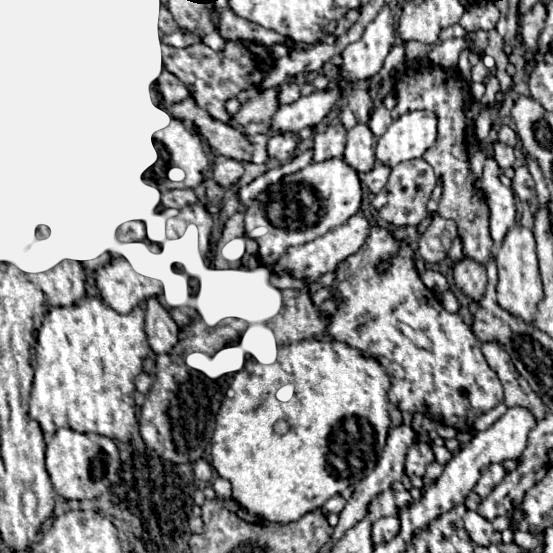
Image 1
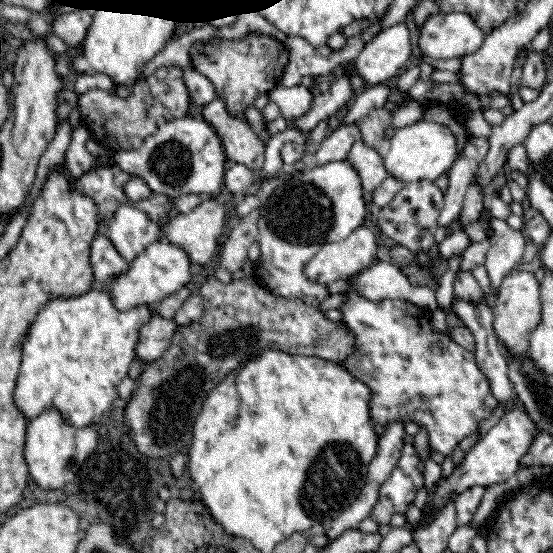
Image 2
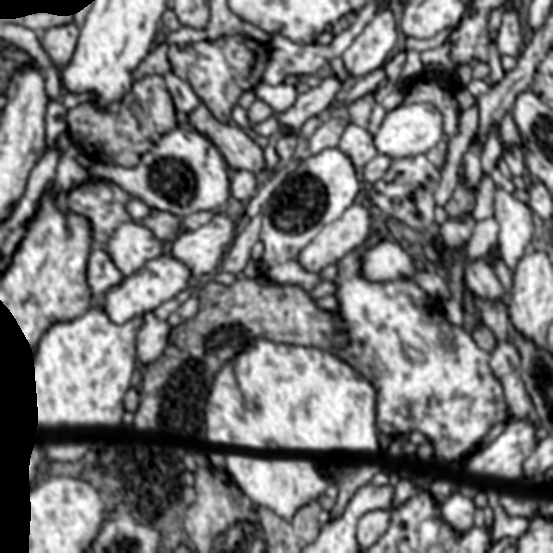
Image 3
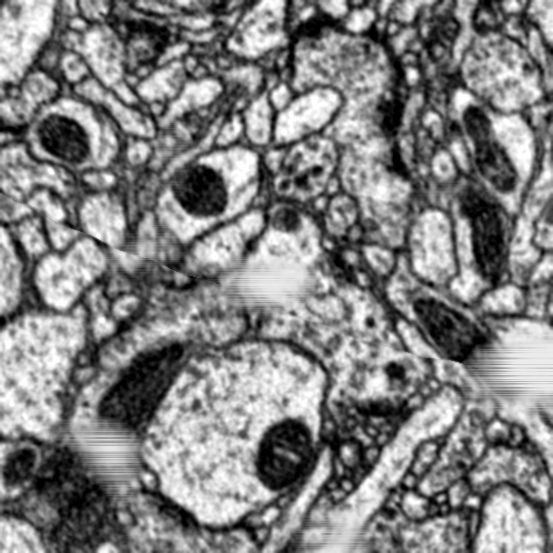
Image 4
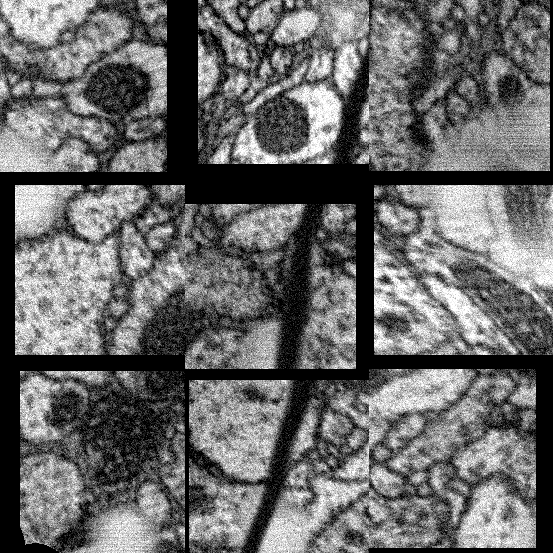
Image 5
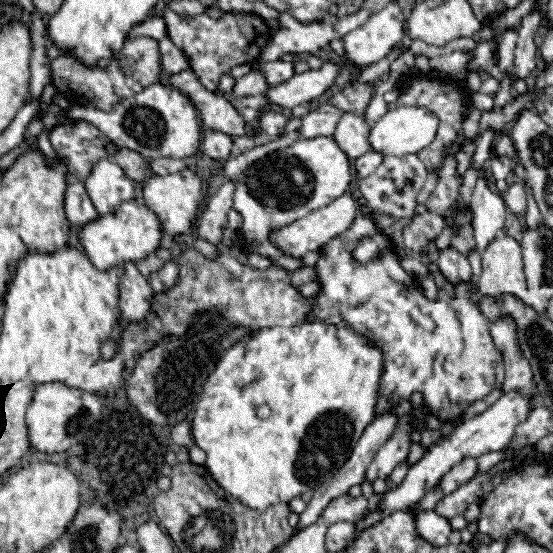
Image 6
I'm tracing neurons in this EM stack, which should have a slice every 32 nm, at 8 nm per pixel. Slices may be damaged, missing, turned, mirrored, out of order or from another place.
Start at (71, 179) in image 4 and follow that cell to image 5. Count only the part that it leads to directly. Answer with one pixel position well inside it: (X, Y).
(42, 121)

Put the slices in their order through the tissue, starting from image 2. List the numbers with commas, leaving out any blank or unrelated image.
2, 3, 6, 1, 5, 4

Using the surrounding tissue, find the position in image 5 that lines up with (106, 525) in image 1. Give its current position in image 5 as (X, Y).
(69, 463)

